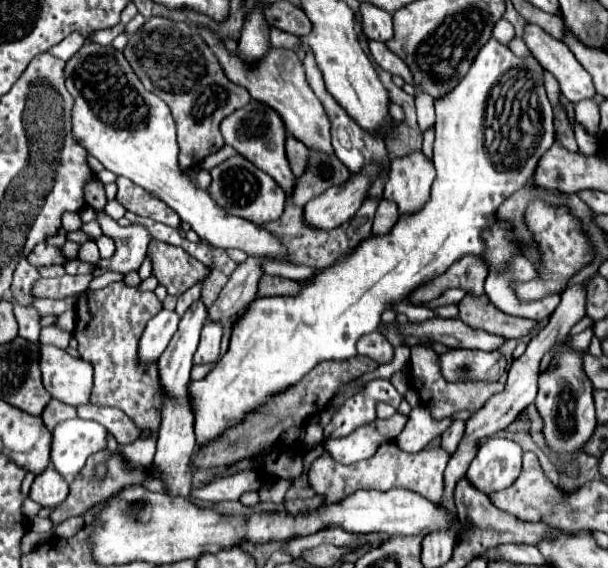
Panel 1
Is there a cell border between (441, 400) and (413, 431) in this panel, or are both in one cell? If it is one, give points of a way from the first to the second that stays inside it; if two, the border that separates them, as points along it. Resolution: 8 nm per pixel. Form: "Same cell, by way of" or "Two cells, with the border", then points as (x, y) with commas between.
Two cells, with the border (421, 406), (425, 406), (436, 420), (451, 418), (454, 414), (464, 410), (468, 410), (472, 414)

